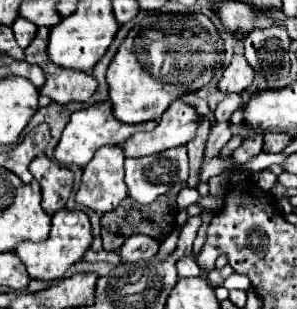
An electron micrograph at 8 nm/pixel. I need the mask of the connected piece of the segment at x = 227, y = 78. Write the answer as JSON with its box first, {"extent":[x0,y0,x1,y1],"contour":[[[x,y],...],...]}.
{"extent":[218,50,254,94],"contour":[[[240,50],[240,52],[234,54],[230,66],[224,70],[224,74],[222,74],[220,82],[218,82],[218,88],[222,92],[226,92],[226,94],[228,92],[240,94],[242,90],[246,90],[252,84],[252,80],[254,80],[254,70],[246,62],[246,58],[244,58],[244,54]]]}

